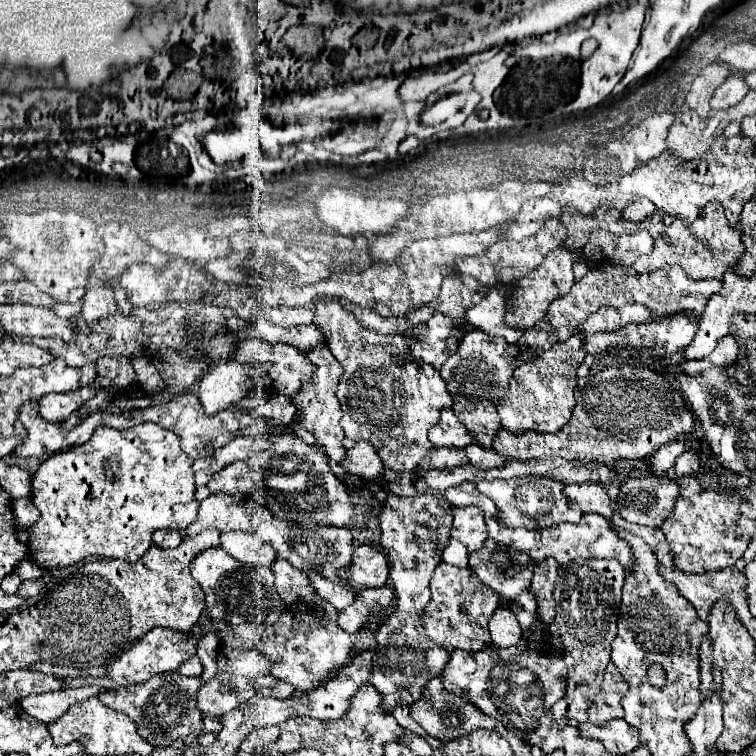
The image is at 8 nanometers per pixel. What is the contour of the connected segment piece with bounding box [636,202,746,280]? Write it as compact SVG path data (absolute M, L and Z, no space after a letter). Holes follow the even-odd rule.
M710 202L710 204L702 206L698 220L694 224L690 224L690 226L684 226L682 222L674 220L655 239L652 252L645 255L643 260L645 270L636 270L636 272L638 274L650 274L650 272L656 272L656 270L678 264L679 266L684 266L688 276L694 278L694 280L700 280L700 278L722 280L726 270L730 270L732 266L740 264L740 258L742 258L744 252L746 252L746 248L742 244L740 228L738 226L734 226L734 228L728 226L720 202ZM696 260L698 260L698 264L696 264Z

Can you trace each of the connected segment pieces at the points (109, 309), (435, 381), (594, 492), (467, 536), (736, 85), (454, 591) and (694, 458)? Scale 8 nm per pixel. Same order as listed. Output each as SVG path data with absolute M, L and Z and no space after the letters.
M94 286L94 288L88 288L84 298L82 298L82 316L86 322L92 322L92 320L98 320L98 318L104 318L108 314L114 314L118 308L116 308L116 302L112 298L112 290L106 288L106 286Z
M318 300L314 324L326 334L334 358L344 368L336 394L342 404L340 426L346 438L372 442L386 468L416 468L428 450L432 450L432 444L426 438L428 430L438 424L440 410L446 404L452 404L452 396L446 390L440 372L434 366L416 360L396 366L394 356L408 352L406 338L400 334L382 336L362 328L354 314L338 300Z
M586 482L586 484L568 484L564 488L564 494L572 498L574 502L580 504L582 512L596 512L608 518L612 524L612 502L602 486L596 486L596 482Z
M460 506L452 508L454 514L454 524L452 524L452 536L460 540L468 552L480 550L480 542L484 542L486 534L486 524L484 516L476 506Z
M734 72L716 88L716 92L710 98L710 106L716 110L726 110L728 106L734 106L736 102L740 102L744 94L748 94L748 84L744 82L742 74Z
M440 562L430 580L430 592L430 604L426 604L420 620L424 624L426 634L434 642L440 642L440 646L446 650L466 652L478 652L492 644L486 624L498 608L500 596L492 588L484 586L484 582L480 582L480 578L476 578L470 568L456 568L446 562Z
M686 450L684 454L678 456L676 464L674 464L674 472L676 476L692 476L696 474L696 470L700 470L700 456L696 450Z

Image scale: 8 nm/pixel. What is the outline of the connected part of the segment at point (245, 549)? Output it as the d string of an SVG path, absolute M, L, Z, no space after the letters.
M226 532L220 536L220 546L238 562L250 562L256 566L270 568L276 560L276 552L266 542L260 542L254 534Z

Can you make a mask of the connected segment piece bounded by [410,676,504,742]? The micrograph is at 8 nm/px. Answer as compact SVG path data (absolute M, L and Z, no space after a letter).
M436 676L432 678L426 688L424 688L424 694L418 702L414 702L410 706L410 714L416 718L416 722L422 724L422 728L434 736L434 738L440 738L442 742L448 742L448 740L454 740L456 736L462 736L464 732L472 732L472 730L478 730L478 728L488 728L488 730L504 730L494 718L486 716L482 710L478 710L472 702L466 702L464 698L456 698L454 694L450 694L444 684L442 684L442 676Z

